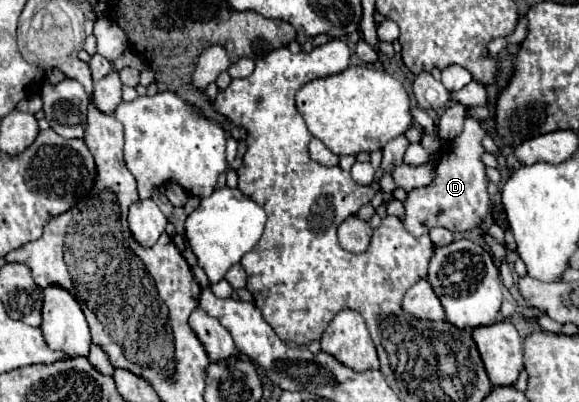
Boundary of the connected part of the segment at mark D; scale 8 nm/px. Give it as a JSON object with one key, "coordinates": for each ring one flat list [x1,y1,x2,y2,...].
{"coordinates":[[471,117,465,119,463,131,455,139,451,139,447,147,439,151,431,185,407,193,407,199,403,201,405,205,403,225,411,235,425,235,433,227,445,227,453,233,467,233,483,223,491,207,491,199,487,193,489,179,485,173,485,163,481,161,485,153,481,141,485,135,487,133,481,129,479,121]]}

